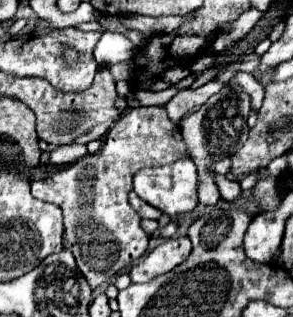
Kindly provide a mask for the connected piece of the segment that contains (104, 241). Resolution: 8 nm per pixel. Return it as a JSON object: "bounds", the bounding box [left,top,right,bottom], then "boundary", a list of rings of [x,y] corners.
{"bounds":[32,107,188,289],"boundary":[[[136,107],[124,111],[110,127],[98,153],[78,159],[48,179],[32,181],[36,199],[56,203],[64,211],[64,247],[74,253],[78,269],[92,289],[140,259],[148,249],[148,235],[140,227],[140,215],[128,203],[134,173],[142,167],[166,165],[188,157],[178,123],[168,117],[164,107]]]}

